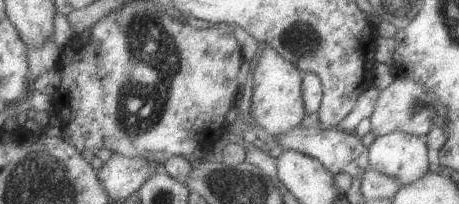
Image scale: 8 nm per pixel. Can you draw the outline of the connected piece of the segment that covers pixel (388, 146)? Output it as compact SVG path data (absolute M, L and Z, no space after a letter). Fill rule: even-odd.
M405 132L376 136L369 146L370 166L408 186L431 172L428 147L425 138Z

